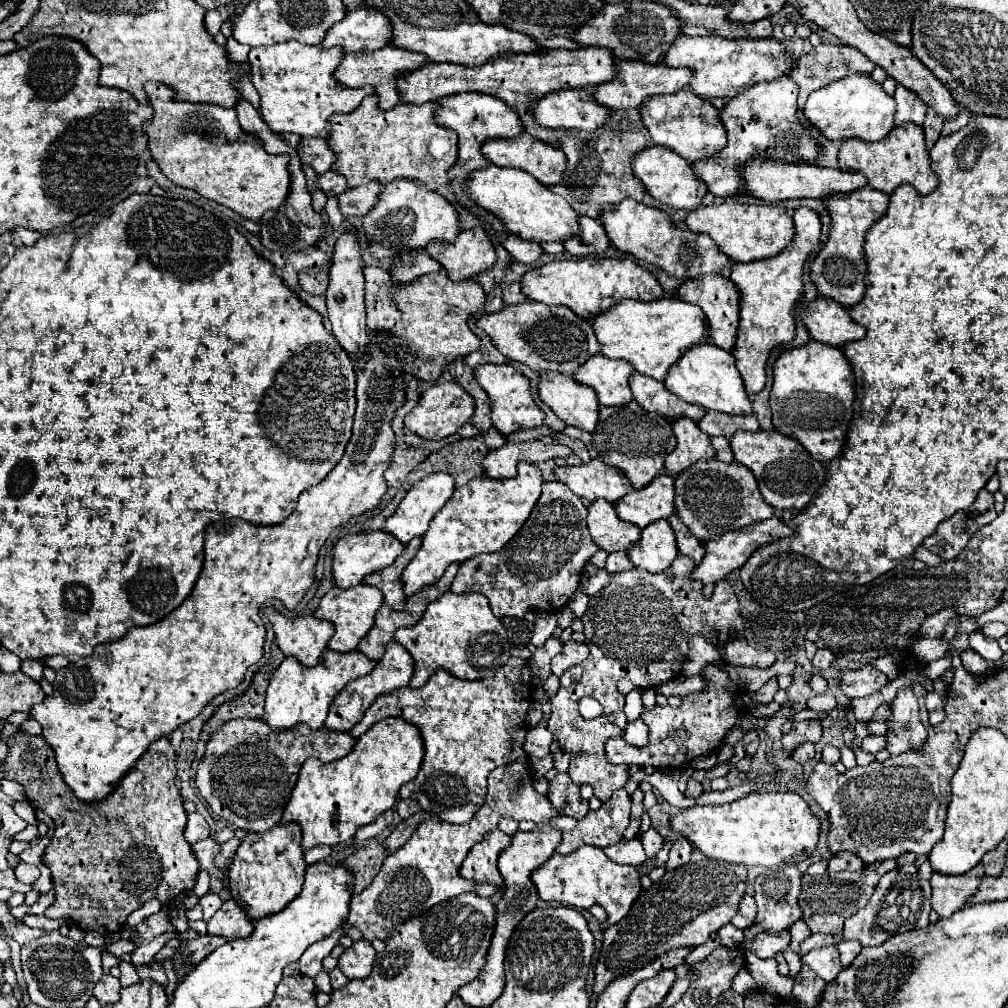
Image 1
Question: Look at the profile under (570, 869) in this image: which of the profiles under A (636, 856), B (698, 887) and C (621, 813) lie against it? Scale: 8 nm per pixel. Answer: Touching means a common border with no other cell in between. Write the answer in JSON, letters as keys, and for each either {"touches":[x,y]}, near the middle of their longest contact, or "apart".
{"A":{"touches":[616,862]},"B":{"touches":[627,913]},"C":{"touches":[578,848]}}

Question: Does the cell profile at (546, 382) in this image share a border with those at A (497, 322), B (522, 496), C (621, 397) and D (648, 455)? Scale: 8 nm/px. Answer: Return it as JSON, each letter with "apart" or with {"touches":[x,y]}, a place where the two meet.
{"A":{"touches":[556,371]},"B":"apart","C":{"touches":[587,386]},"D":{"touches":[597,419]}}

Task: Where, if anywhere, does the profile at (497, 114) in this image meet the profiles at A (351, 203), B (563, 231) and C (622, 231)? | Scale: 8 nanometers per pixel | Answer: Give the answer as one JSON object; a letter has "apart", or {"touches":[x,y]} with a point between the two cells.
{"A":"apart","B":{"touches":[466,188]},"C":"apart"}

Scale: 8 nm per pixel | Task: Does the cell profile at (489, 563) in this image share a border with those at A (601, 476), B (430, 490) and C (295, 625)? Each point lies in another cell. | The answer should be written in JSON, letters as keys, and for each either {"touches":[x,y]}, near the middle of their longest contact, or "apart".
{"A":{"touches":[571,491]},"B":"apart","C":"apart"}

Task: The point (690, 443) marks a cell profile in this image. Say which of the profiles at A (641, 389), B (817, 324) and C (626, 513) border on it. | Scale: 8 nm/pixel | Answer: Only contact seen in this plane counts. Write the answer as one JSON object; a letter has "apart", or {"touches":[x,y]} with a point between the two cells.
{"A":{"touches":[684,416]},"B":"apart","C":{"touches":[669,475]}}

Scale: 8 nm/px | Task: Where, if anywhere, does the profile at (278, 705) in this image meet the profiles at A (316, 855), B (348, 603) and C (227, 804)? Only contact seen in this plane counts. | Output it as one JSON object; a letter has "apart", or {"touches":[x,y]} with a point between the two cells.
{"A":"apart","B":{"touches":[339,651]},"C":{"touches":[292,728]}}

